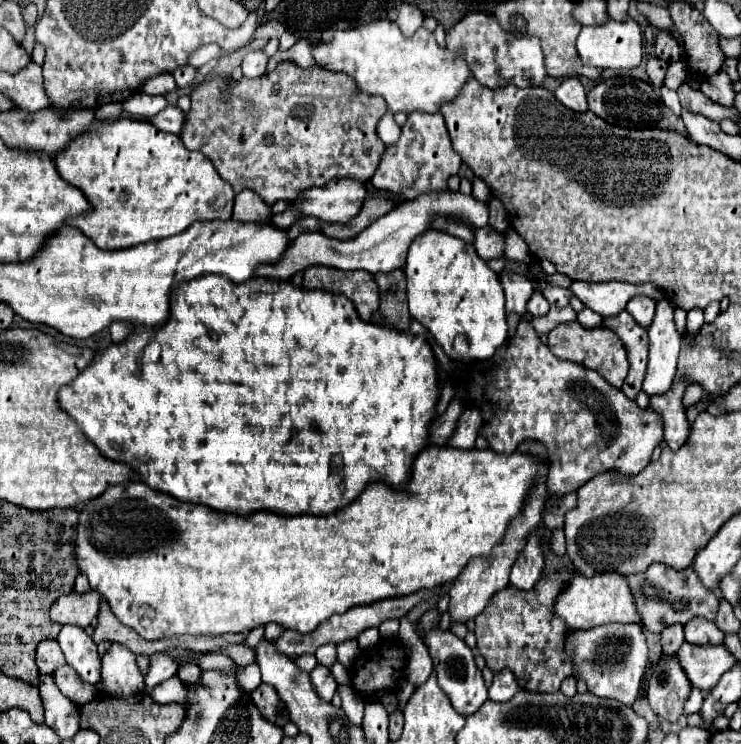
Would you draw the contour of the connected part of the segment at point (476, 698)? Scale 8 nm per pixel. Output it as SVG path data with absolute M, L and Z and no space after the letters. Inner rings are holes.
M433 627L433 629L425 631L425 635L421 635L421 639L429 649L429 655L433 659L433 667L437 667L435 671L439 677L439 685L449 695L453 707L465 717L475 713L487 701L487 687L483 683L481 671L477 669L477 665L473 661L473 651L467 647L467 643L463 639L453 635L449 629Z

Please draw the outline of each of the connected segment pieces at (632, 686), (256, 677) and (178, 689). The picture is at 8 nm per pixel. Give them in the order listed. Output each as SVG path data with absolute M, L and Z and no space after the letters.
M611 623L587 631L575 631L567 637L567 651L573 657L577 679L583 679L593 695L633 705L647 667L647 643L639 625Z
M249 665L245 669L241 669L241 675L239 675L239 683L245 691L255 691L259 685L261 685L261 673L259 673L259 667L257 665Z
M171 677L163 683L159 683L151 693L151 701L155 703L181 703L185 701L185 683L177 677Z

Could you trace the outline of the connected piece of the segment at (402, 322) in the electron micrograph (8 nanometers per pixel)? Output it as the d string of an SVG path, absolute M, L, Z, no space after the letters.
M395 269L389 273L375 275L375 283L379 285L381 303L373 313L373 325L393 327L397 331L409 331L409 309L407 309L407 293L405 293L405 273L403 269Z

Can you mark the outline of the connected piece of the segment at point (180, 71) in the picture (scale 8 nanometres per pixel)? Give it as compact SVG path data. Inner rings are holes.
M183 65L183 67L177 67L171 71L171 75L175 77L175 83L177 87L189 87L193 85L193 79L195 79L195 69L191 65Z

